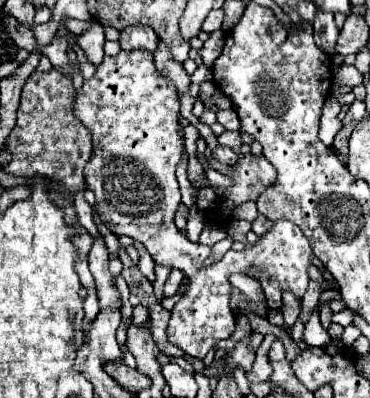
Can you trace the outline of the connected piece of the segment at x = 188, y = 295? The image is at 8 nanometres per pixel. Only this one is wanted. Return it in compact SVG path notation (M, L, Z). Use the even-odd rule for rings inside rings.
M121 50L117 56L105 56L103 62L97 66L93 78L85 80L81 90L77 90L73 114L81 120L83 126L89 128L93 136L93 152L89 162L85 164L85 182L87 188L93 190L97 202L95 212L103 220L103 224L115 234L115 236L131 236L133 240L141 242L155 264L167 266L167 268L179 268L189 280L189 290L183 294L183 298L175 304L171 310L169 326L167 326L167 340L181 348L185 354L203 360L205 354L219 342L233 334L235 330L235 314L229 308L231 298L231 284L229 276L233 272L247 274L249 268L257 268L263 274L269 274L279 280L281 288L289 288L297 298L305 294L305 288L309 284L307 268L311 266L311 246L307 238L303 236L301 228L295 226L289 220L275 222L273 230L259 238L257 244L253 244L249 250L229 250L223 260L203 266L205 258L211 256L211 246L203 244L191 244L181 230L177 230L173 222L173 214L177 212L177 206L181 204L181 192L175 178L175 168L183 154L183 144L179 136L179 96L177 90L173 90L173 82L159 74L153 62L153 54L147 50Z

